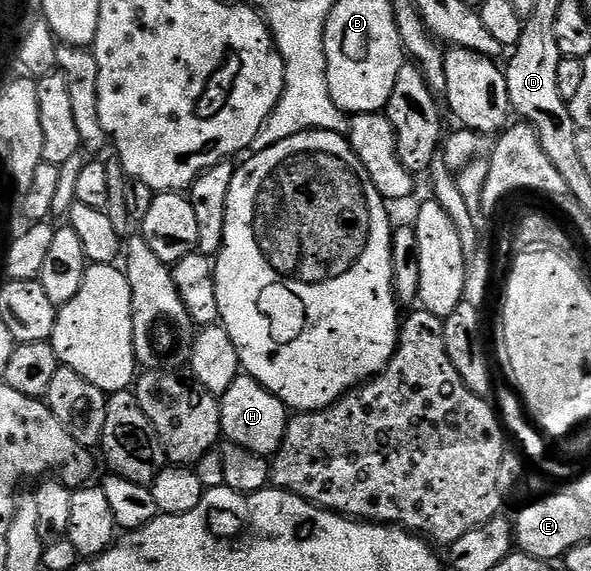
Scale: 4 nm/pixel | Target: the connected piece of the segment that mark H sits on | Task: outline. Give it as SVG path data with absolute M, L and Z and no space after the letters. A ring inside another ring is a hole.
M239 374L238 379L232 381L232 385L220 396L220 406L222 435L229 442L240 445L257 455L270 457L284 441L288 408L267 387L260 386L251 375Z

